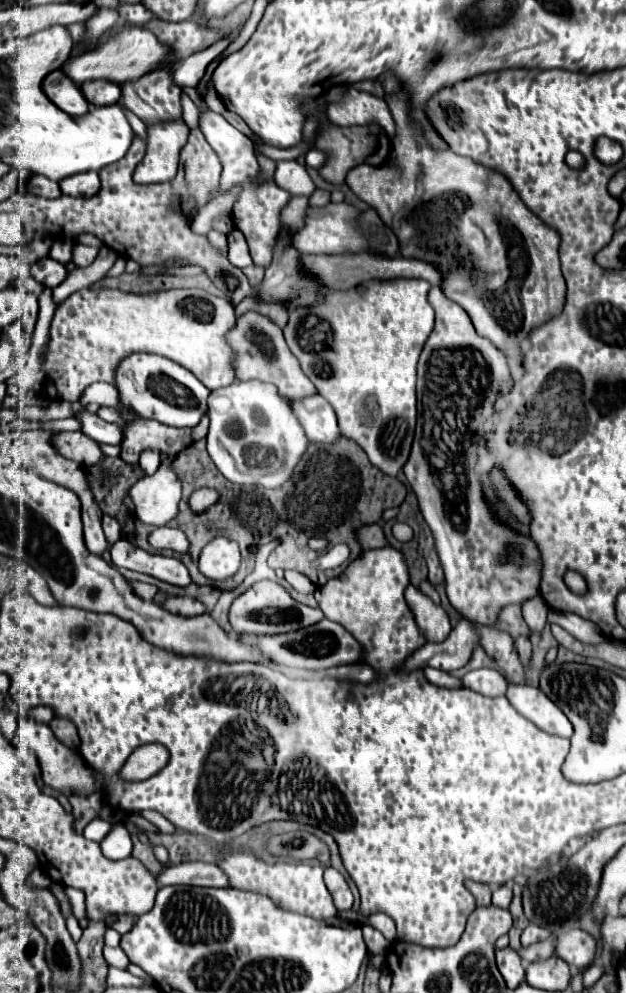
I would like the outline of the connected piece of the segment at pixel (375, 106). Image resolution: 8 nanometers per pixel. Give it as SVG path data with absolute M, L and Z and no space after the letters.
M353 87L347 89L347 95L341 103L327 107L327 119L331 121L331 125L339 125L339 127L375 123L383 127L391 139L395 137L395 121L389 113L387 101L357 91Z

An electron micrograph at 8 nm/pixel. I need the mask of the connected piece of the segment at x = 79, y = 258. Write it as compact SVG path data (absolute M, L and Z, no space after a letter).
M75 243L75 247L73 247L73 263L77 263L77 267L87 267L87 265L91 265L95 261L97 253L99 253L97 247Z

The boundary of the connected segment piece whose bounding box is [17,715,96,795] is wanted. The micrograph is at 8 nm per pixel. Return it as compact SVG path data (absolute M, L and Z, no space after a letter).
M25 715L19 716L17 724L17 734L23 735L29 743L29 747L35 751L41 771L43 771L43 781L55 789L61 789L63 793L73 793L79 795L89 795L96 791L93 785L93 769L75 753L69 749L65 743L61 743L55 733L51 731L48 724L41 724L33 721Z

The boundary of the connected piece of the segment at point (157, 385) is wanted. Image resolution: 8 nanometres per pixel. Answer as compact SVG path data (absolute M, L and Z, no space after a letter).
M135 353L121 361L117 369L117 389L121 403L133 409L143 419L155 419L171 427L195 427L203 413L207 413L209 389L179 363L151 355Z

